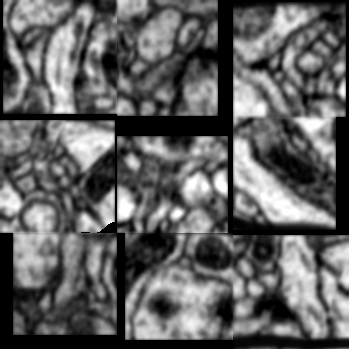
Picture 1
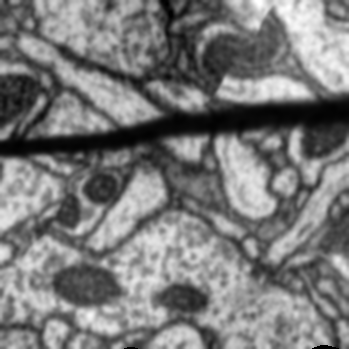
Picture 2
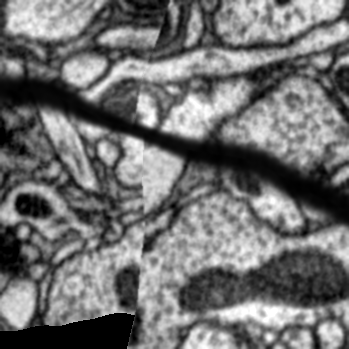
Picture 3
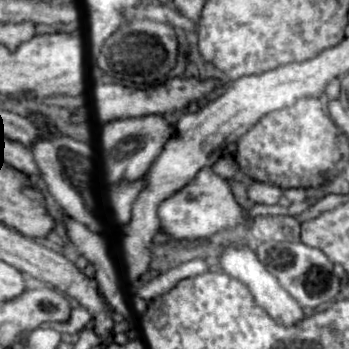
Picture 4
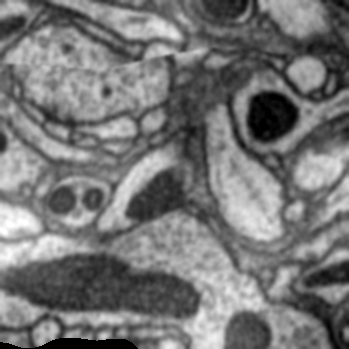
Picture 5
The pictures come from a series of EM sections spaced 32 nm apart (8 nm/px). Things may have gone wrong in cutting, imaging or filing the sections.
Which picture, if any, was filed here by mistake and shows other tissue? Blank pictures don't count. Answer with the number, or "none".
1

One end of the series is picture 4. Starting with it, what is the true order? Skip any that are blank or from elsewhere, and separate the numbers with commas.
4, 2, 3, 5

